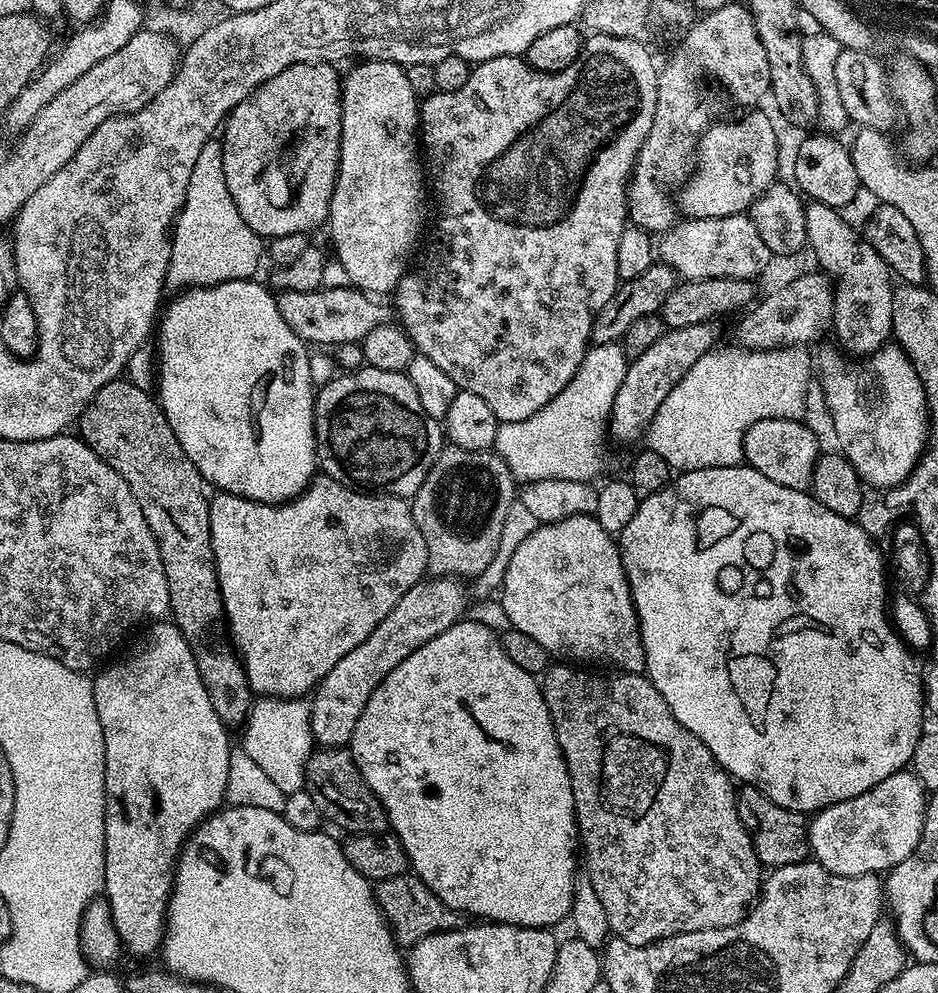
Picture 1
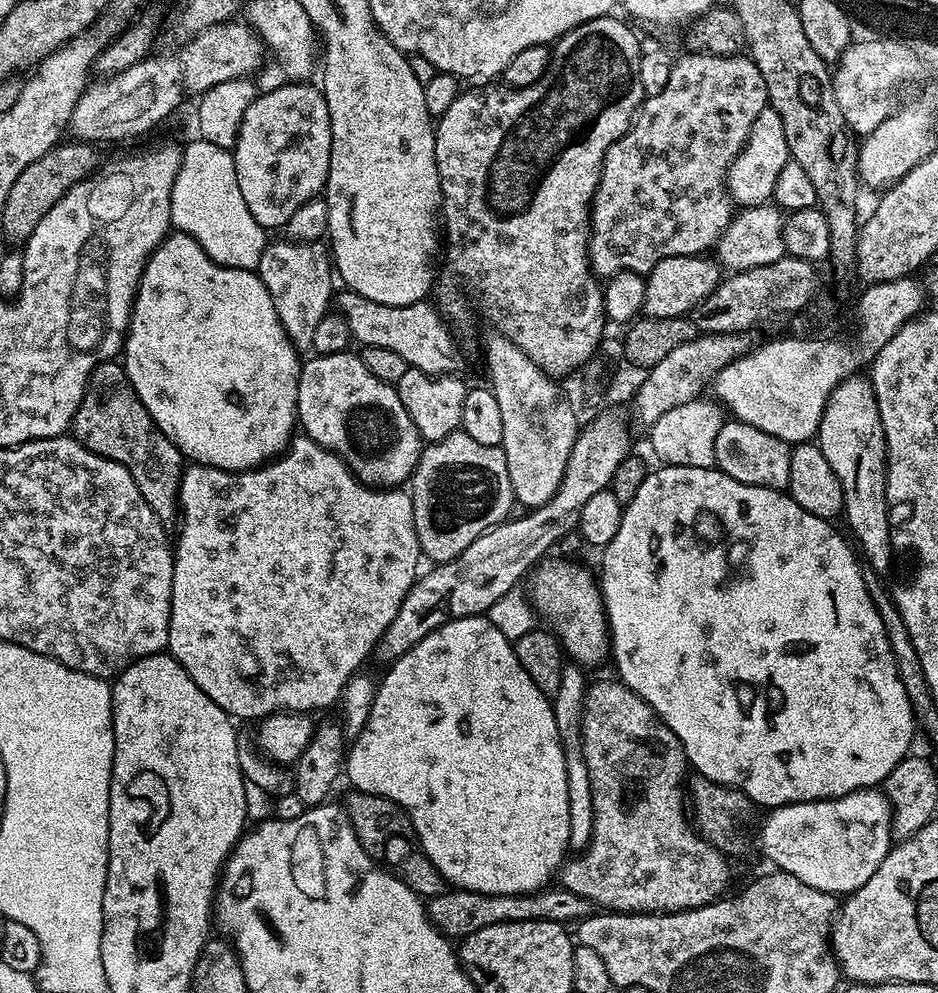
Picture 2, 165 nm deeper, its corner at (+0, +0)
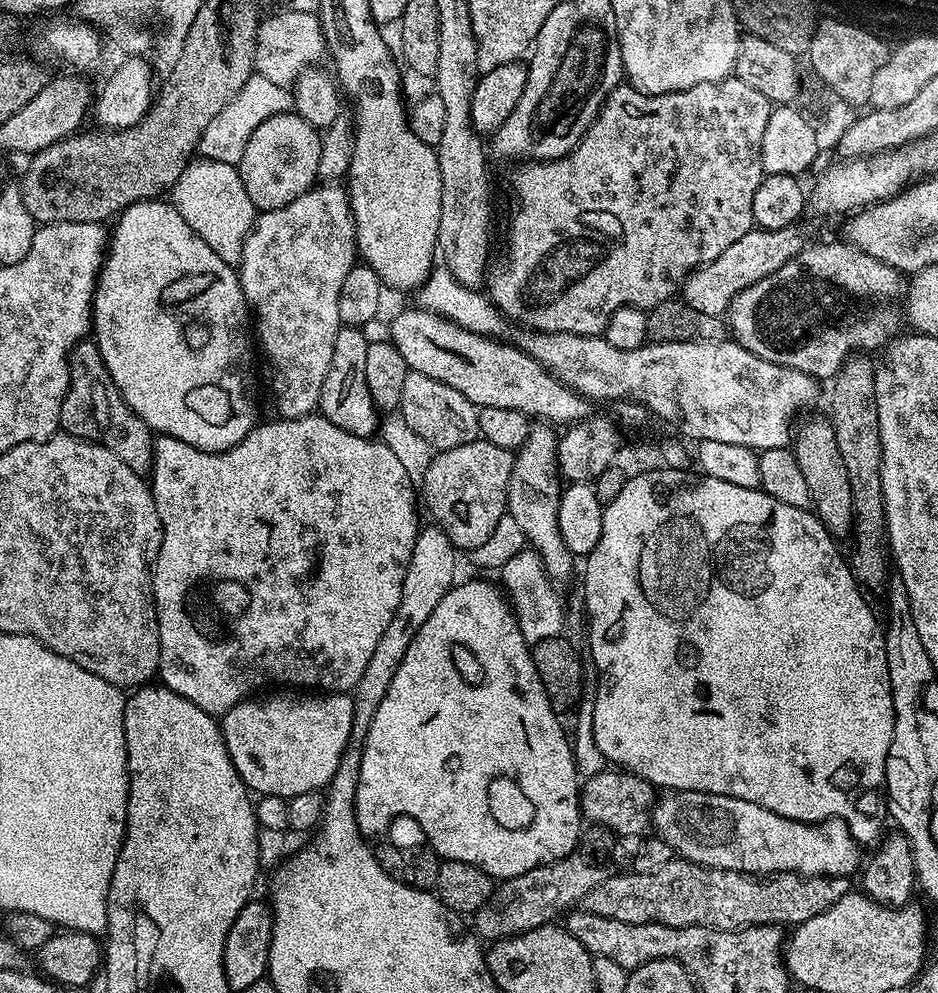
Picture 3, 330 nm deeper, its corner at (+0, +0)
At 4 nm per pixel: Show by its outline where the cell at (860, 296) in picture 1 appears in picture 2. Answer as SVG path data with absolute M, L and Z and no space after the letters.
M853 374L832 391L818 433L818 443L826 462L830 462L838 482L842 482L844 495L843 519L848 519L848 526L856 535L855 543L860 543L859 551L864 551L863 559L884 576L892 564L892 544L894 533L888 517L886 502L886 430L882 430L882 414L878 414L878 398L874 386L867 375Z

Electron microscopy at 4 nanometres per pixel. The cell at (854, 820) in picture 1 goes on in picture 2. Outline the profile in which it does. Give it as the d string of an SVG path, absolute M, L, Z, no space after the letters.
M879 787L863 788L837 800L784 804L765 816L760 828L760 848L765 858L779 871L823 892L857 892L894 844L892 807Z

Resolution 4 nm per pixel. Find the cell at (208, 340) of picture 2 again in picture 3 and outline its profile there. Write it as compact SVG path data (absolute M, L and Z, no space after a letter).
M167 199L143 200L132 204L120 213L115 224L116 229L113 227L110 232L104 264L100 267L100 274L96 278L90 329L114 386L122 394L124 404L130 406L130 410L134 410L134 414L138 414L138 418L142 418L142 422L146 422L153 433L178 438L203 452L225 452L238 446L238 442L242 442L242 438L246 438L246 434L250 434L250 430L256 427L258 417L251 398L247 396L248 376L244 373L244 364L252 360L254 340L250 335L250 305L248 299L244 297L237 269L231 264L222 262L222 258L218 258L218 254L214 254L214 250L210 250L210 246L206 246L206 242L202 242L202 238L198 238L194 230L190 230L186 218L182 218L182 214L178 214L176 207Z

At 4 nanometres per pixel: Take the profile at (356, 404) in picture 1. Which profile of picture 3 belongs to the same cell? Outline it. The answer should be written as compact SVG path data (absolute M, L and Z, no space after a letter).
M345 327L338 330L338 338L334 338L334 358L330 358L330 370L326 370L326 382L322 382L322 394L320 395L319 415L324 416L334 426L342 426L350 434L371 437L376 428L376 416L378 409L366 390L366 350L368 349L369 337L364 337L363 327Z

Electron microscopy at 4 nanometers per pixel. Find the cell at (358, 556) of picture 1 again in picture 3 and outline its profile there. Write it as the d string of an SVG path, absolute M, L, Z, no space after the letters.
M319 414L311 416L299 416L293 420L283 418L272 418L269 424L257 423L255 428L234 446L225 452L203 452L178 438L157 435L152 446L152 471L150 473L150 487L152 497L158 510L158 518L162 526L162 546L156 556L156 562L152 566L152 597L156 603L156 617L158 618L158 638L160 639L160 670L158 673L159 683L164 687L174 690L176 694L182 694L194 706L206 710L212 716L223 717L232 707L241 700L247 700L253 695L255 688L268 684L273 680L276 684L297 684L300 690L323 690L324 692L346 692L351 693L356 684L362 678L366 665L369 664L374 654L378 641L382 638L390 618L394 618L394 610L398 610L398 598L402 598L402 578L406 578L406 566L410 562L410 554L414 554L414 542L422 527L421 521L416 521L416 504L418 508L418 492L412 489L412 476L408 473L406 465L400 461L400 456L388 444L383 444L377 438L350 434L342 430L342 426L334 426L326 417Z

